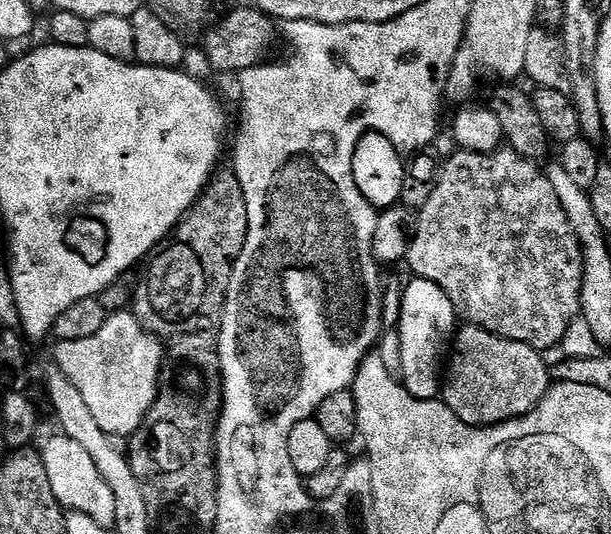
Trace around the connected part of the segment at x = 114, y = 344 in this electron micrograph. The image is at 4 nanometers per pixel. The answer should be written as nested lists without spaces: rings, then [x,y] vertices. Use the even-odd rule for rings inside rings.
[[[128,310],[110,313],[105,326],[101,326],[97,334],[89,334],[89,338],[59,340],[56,345],[54,367],[59,368],[61,374],[65,374],[69,382],[73,382],[73,386],[77,386],[78,392],[89,405],[89,411],[92,412],[97,426],[101,426],[101,430],[105,430],[105,434],[109,437],[130,438],[143,425],[149,410],[159,396],[159,386],[165,367],[163,341],[152,332],[146,332],[139,319],[135,317],[134,311]]]

